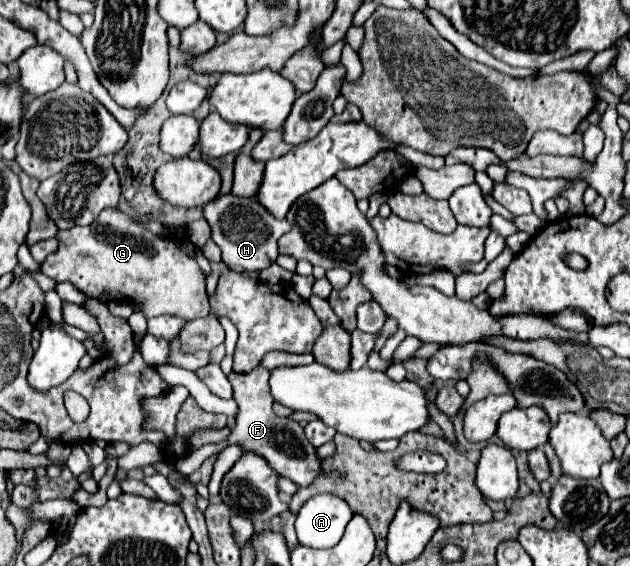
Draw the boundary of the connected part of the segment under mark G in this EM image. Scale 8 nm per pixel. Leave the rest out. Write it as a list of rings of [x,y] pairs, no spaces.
[[[105,208],[101,212],[101,218],[97,218],[93,224],[59,230],[55,238],[59,240],[59,248],[53,254],[49,254],[41,264],[43,274],[53,278],[55,282],[71,282],[83,294],[101,302],[111,302],[111,300],[139,302],[141,312],[147,318],[169,314],[169,316],[181,316],[189,322],[209,315],[210,305],[209,298],[205,294],[205,274],[199,268],[199,264],[181,250],[181,244],[175,238],[159,236],[145,230],[139,220],[125,216],[125,212],[117,208]]]

